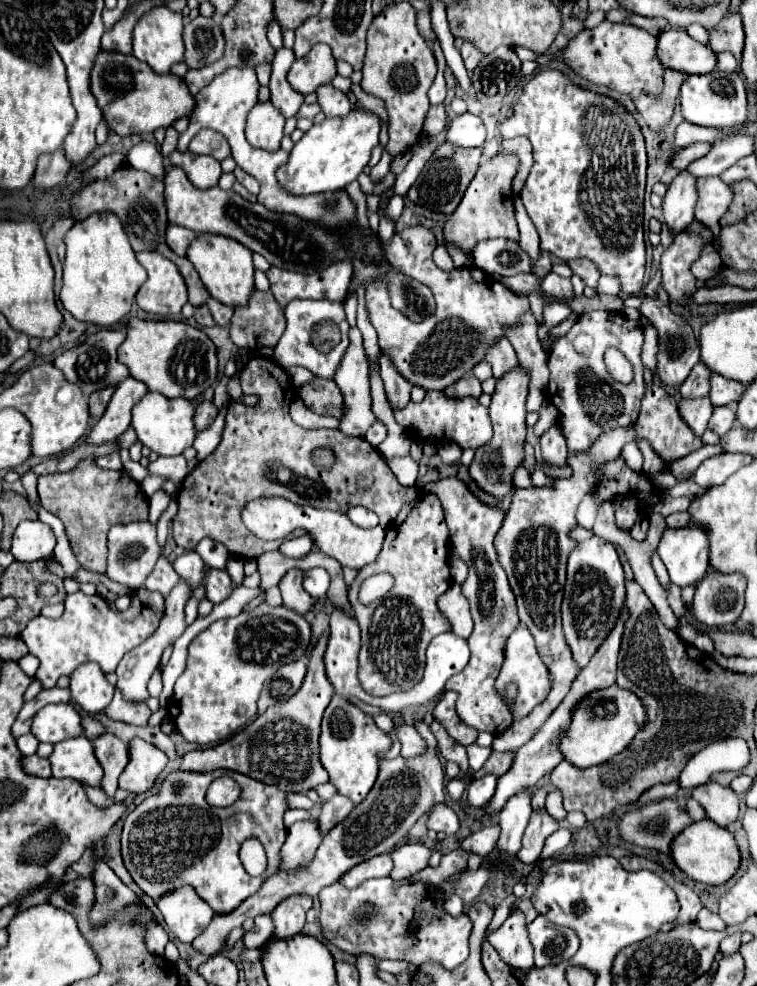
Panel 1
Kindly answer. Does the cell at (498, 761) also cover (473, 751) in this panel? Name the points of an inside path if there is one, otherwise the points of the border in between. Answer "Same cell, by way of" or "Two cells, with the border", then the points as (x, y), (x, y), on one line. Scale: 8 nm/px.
Two cells, with the border (470, 774), (479, 771), (485, 765), (485, 763), (489, 759), (489, 756), (491, 755), (492, 749)

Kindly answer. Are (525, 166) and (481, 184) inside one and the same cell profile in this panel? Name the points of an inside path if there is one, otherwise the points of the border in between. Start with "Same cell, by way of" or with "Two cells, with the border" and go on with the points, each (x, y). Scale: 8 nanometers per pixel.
Two cells, with the border (501, 150), (506, 153), (518, 154), (520, 158), (517, 175), (512, 183), (514, 196)

